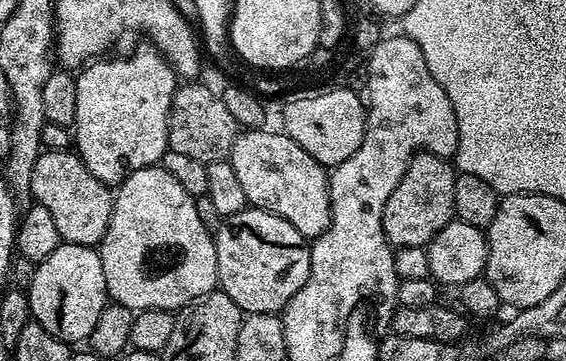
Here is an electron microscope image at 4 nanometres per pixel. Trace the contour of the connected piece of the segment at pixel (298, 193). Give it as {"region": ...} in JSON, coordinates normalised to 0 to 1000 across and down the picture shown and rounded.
{"region":[[[435,355],[422,368],[406,413],[403,446],[417,465],[417,490],[431,518],[431,543],[443,571],[488,587],[523,632],[542,665],[572,645],[583,618],[583,507],[578,474],[530,399],[489,357]]]}

